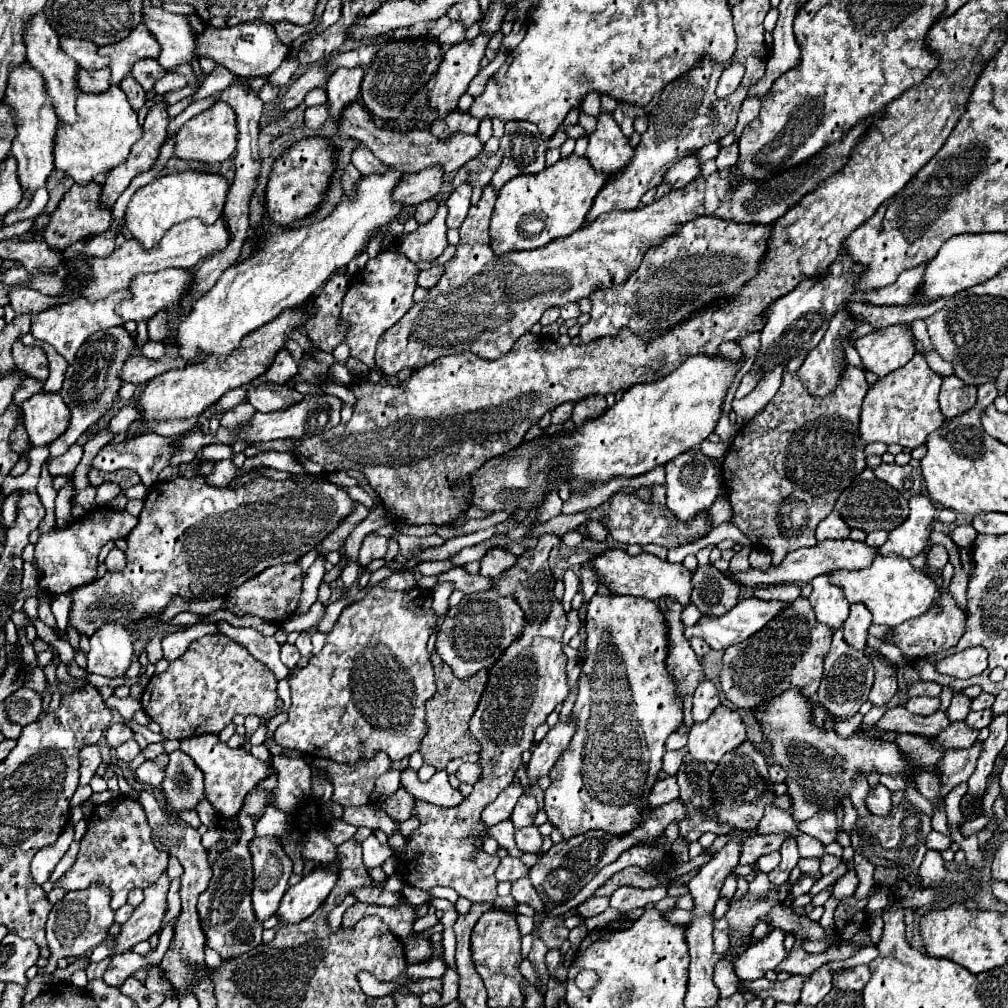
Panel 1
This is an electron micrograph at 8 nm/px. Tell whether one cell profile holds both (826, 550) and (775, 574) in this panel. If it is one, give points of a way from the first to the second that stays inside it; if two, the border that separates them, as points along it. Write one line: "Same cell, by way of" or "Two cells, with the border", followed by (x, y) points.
Same cell, by way of (780, 574)

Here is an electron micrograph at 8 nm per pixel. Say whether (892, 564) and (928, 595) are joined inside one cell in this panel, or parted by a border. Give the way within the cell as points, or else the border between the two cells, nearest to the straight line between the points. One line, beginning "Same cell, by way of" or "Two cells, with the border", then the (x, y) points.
Same cell, by way of (908, 579)

